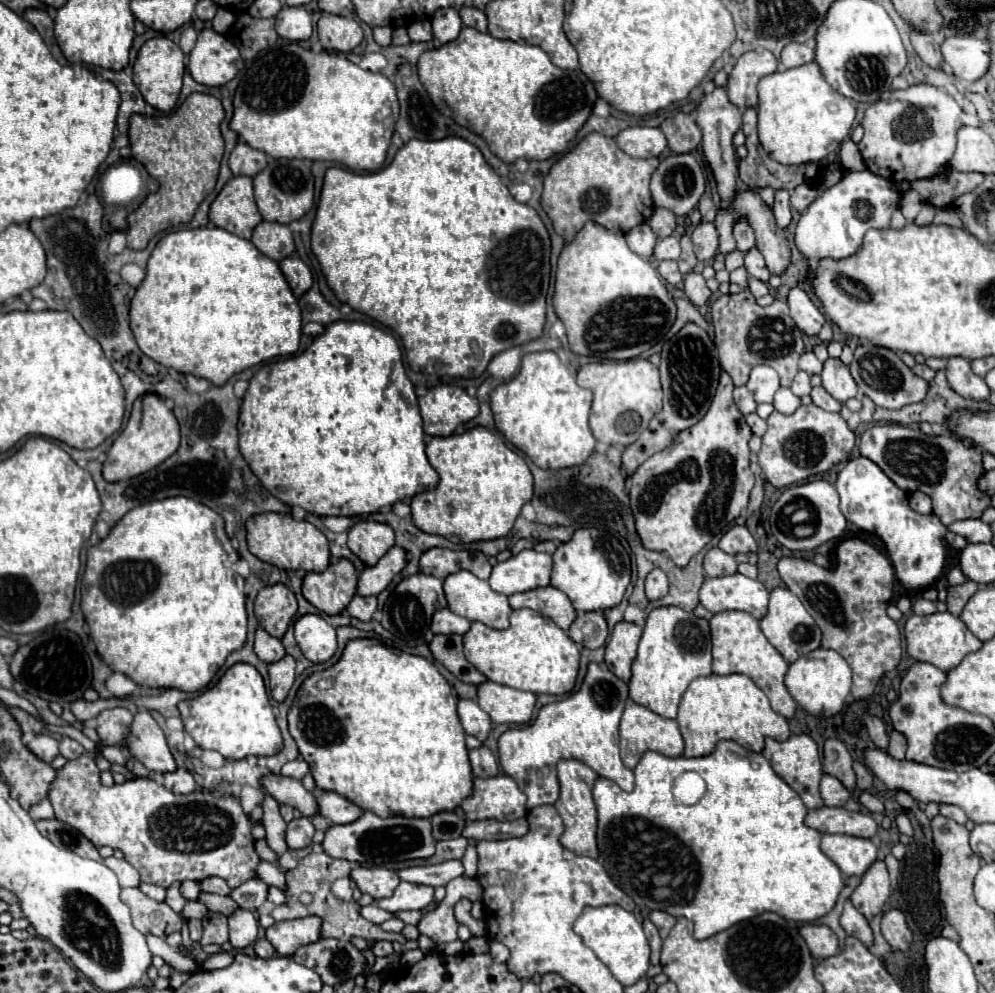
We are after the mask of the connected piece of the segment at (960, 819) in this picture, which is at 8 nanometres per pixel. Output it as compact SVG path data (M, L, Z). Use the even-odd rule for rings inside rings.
M940 805L940 815L948 817L948 819L954 819L960 825L964 825L968 821L966 813L960 807L956 807L956 805Z

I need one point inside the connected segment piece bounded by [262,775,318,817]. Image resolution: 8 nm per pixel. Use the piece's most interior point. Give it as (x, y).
(285, 790)

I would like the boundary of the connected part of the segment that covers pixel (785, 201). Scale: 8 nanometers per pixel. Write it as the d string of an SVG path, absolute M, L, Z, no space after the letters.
M778 189L774 197L776 197L776 201L774 201L772 211L774 211L774 217L776 217L778 227L784 229L784 227L788 227L788 223L792 219L792 213L790 213L790 191Z

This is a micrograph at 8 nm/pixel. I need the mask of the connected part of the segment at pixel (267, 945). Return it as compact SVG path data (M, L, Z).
M258 939L258 941L254 943L254 953L256 953L258 957L262 957L262 959L268 959L268 957L276 955L276 949L272 947L270 941L266 941L266 939Z

